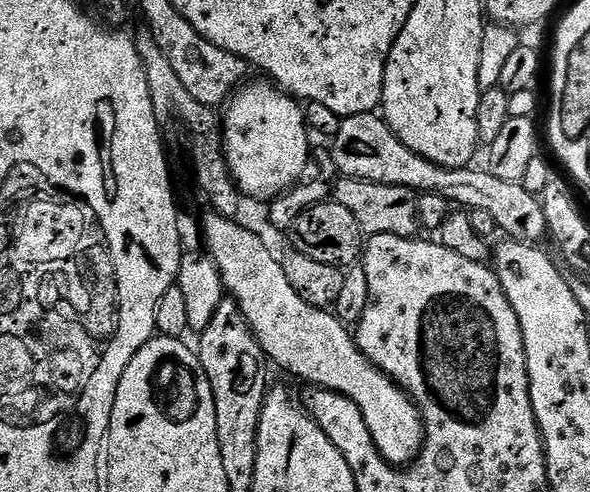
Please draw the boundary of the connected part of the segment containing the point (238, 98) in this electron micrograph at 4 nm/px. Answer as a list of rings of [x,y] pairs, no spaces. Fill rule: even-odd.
[[[262,81],[255,82],[252,86],[244,85],[226,103],[227,115],[224,113],[221,118],[223,148],[231,179],[235,182],[239,193],[248,199],[251,197],[274,200],[280,194],[290,190],[303,177],[307,161],[311,159],[313,138],[307,127],[304,107],[291,95],[283,93],[282,90],[272,85],[270,81]]]

